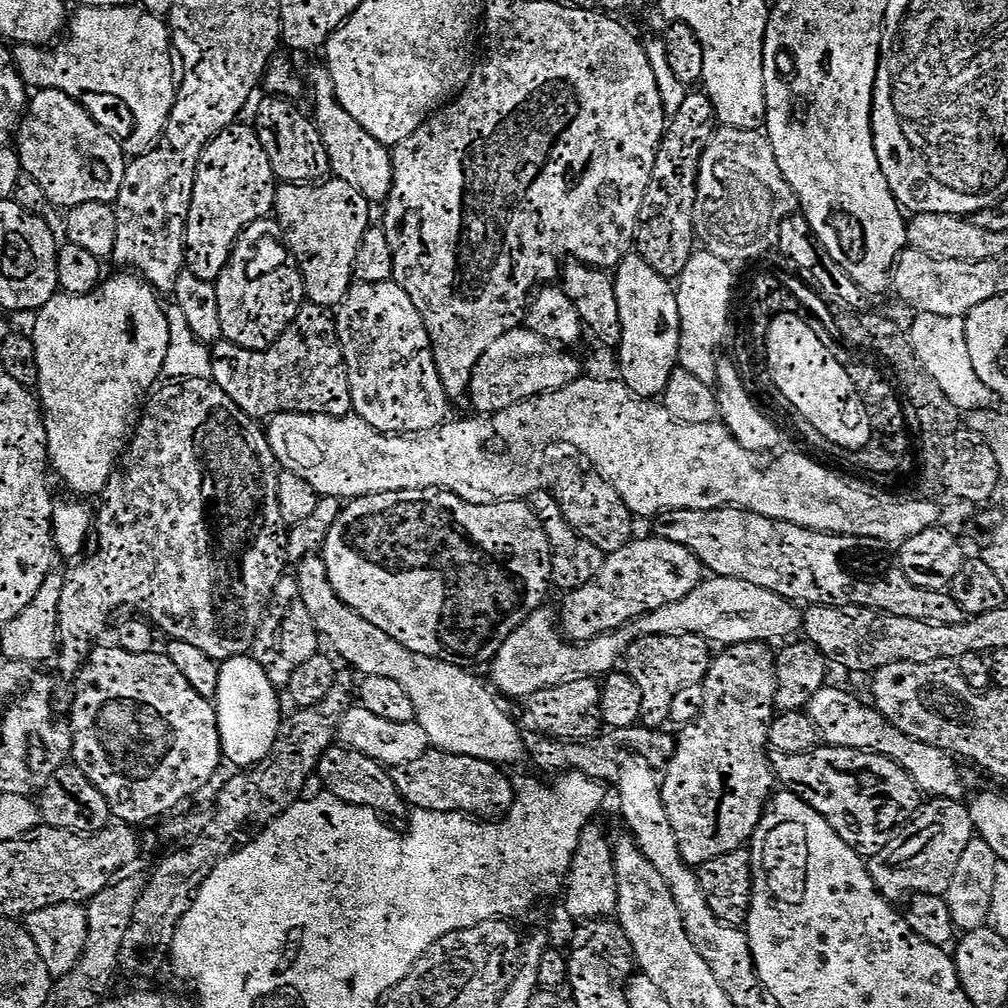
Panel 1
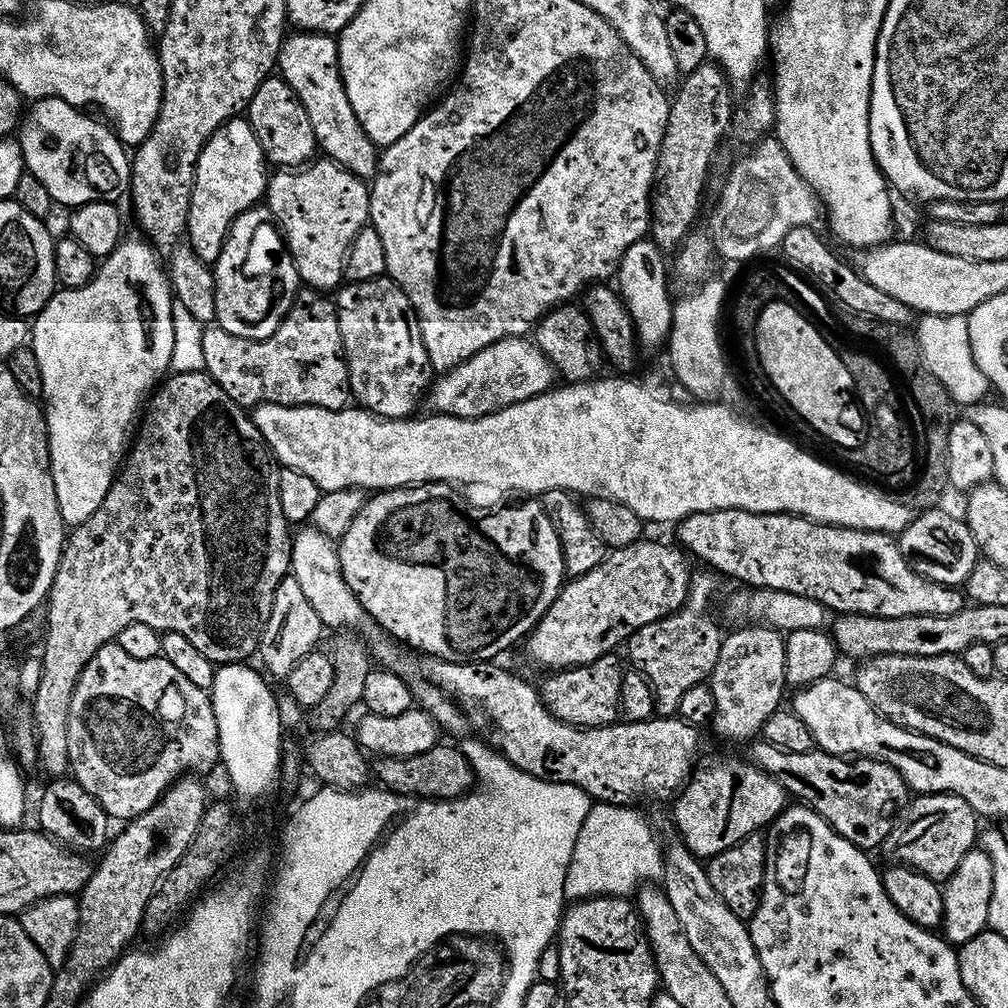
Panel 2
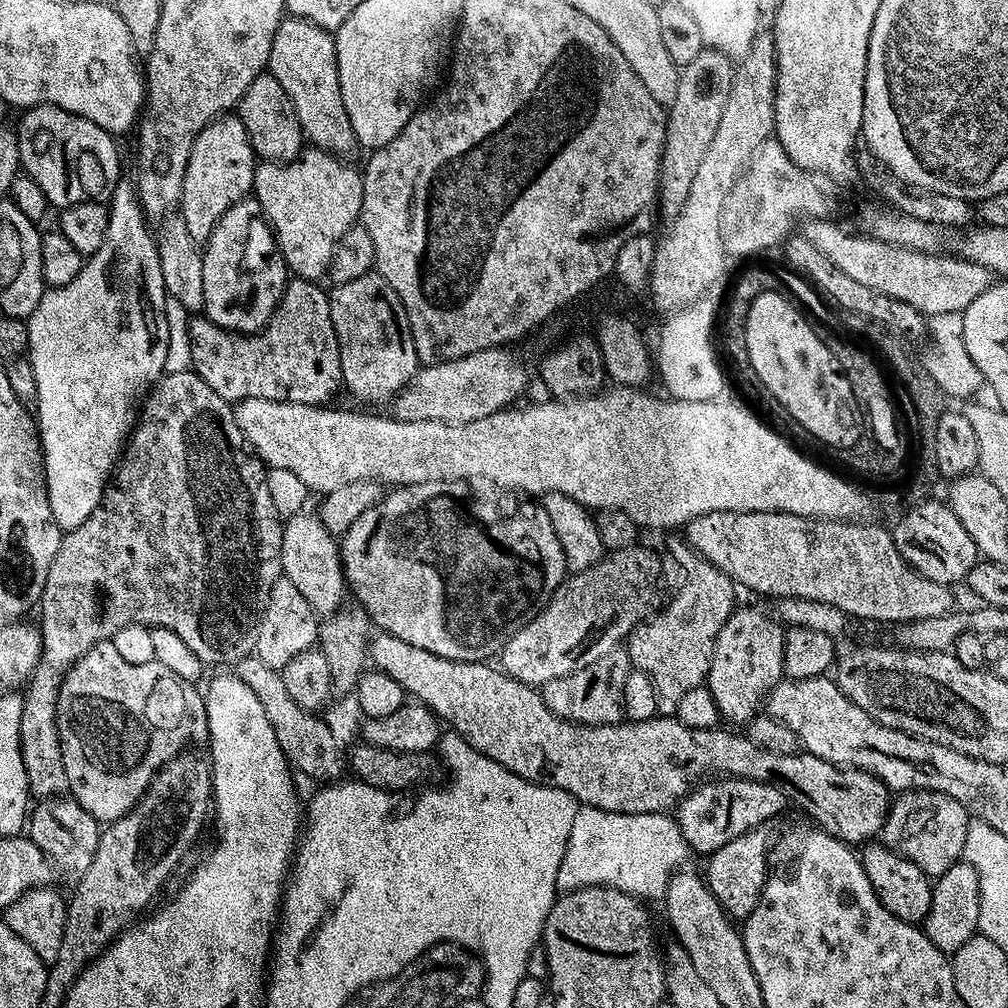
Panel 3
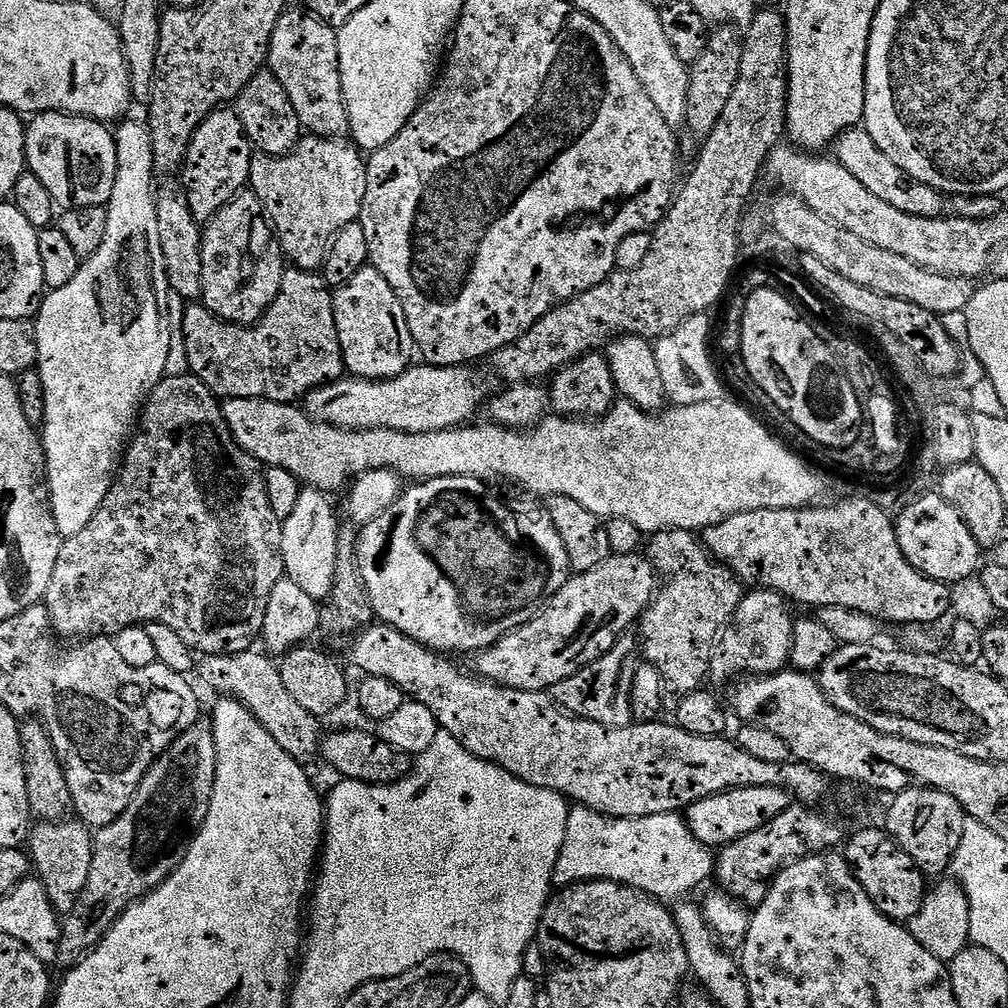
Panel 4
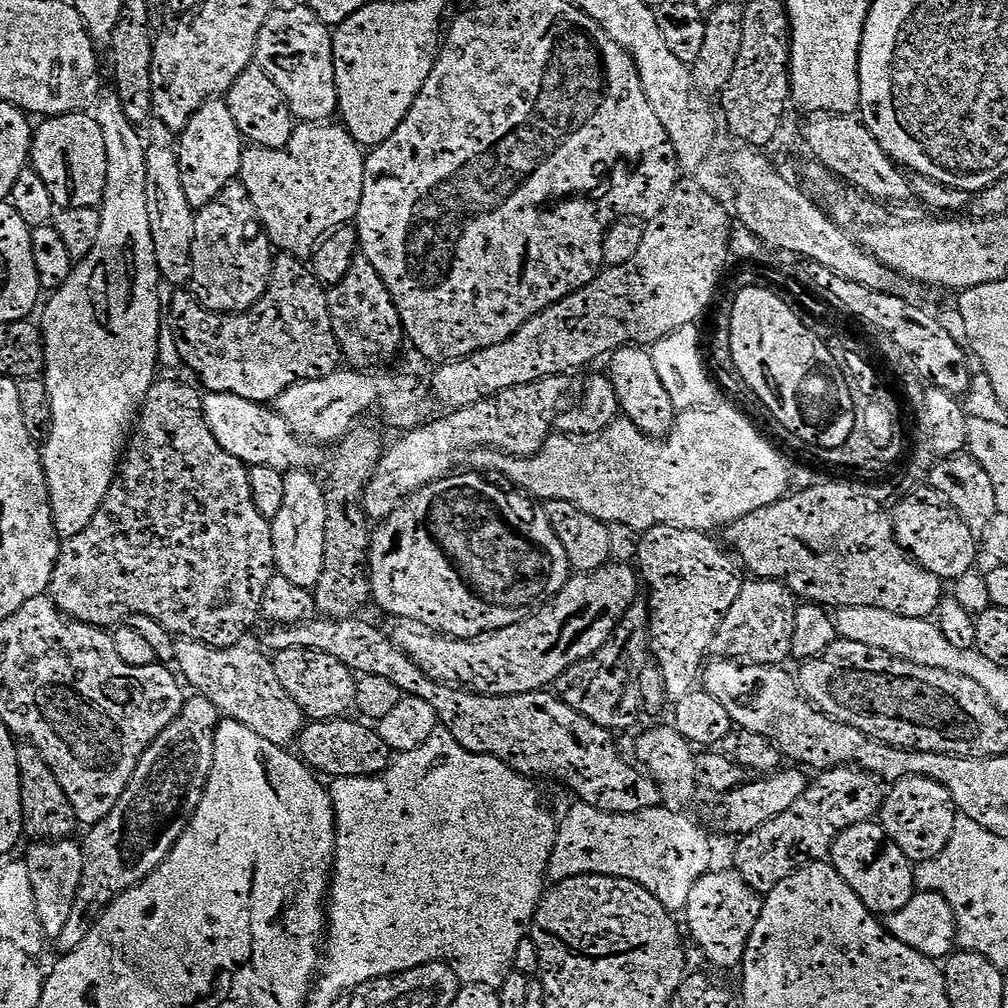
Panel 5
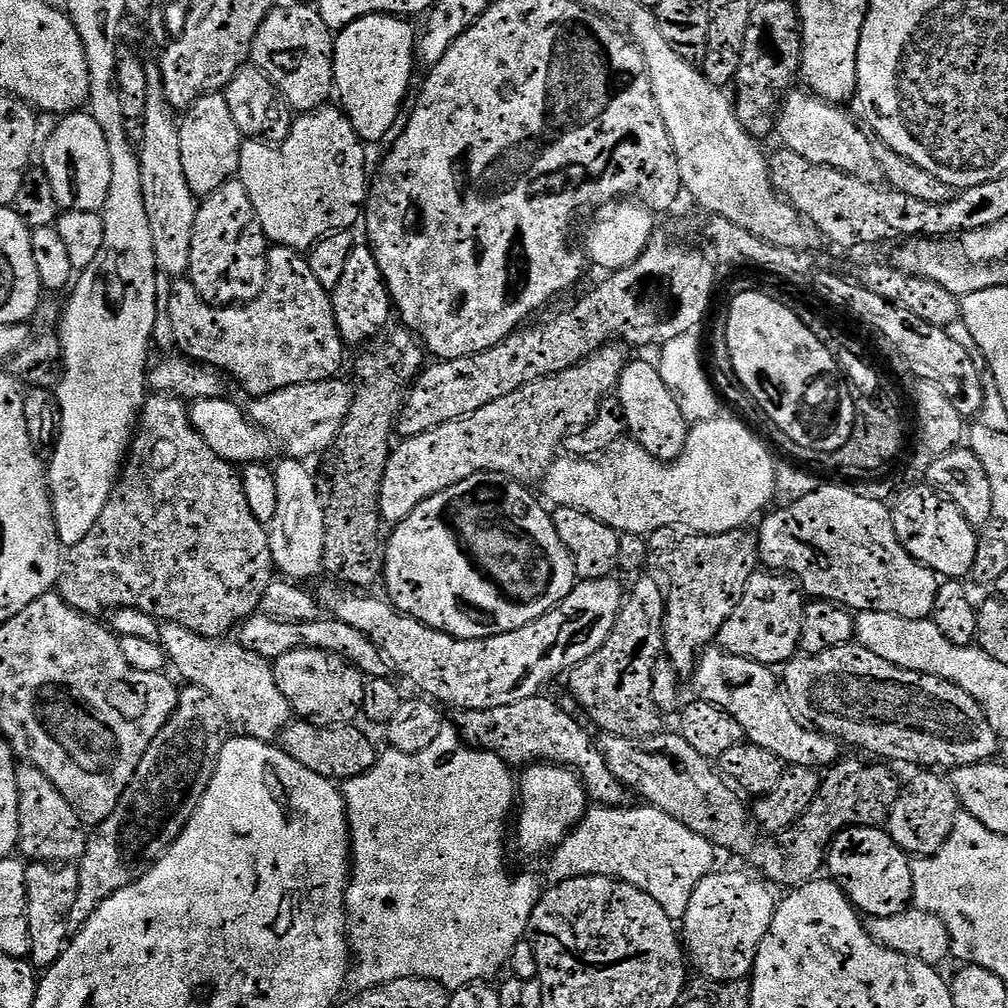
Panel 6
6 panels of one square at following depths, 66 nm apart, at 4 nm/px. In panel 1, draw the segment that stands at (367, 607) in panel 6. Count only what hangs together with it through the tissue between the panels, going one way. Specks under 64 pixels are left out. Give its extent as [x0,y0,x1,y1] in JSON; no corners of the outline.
[558,539,706,642]

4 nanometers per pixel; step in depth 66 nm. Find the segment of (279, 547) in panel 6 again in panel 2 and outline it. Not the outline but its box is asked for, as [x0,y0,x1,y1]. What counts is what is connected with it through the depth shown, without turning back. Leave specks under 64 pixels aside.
[290,528,397,666]

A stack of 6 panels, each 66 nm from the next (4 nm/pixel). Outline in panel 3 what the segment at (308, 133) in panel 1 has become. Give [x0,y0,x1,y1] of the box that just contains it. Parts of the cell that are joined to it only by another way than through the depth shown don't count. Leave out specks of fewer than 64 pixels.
[238,74,306,162]

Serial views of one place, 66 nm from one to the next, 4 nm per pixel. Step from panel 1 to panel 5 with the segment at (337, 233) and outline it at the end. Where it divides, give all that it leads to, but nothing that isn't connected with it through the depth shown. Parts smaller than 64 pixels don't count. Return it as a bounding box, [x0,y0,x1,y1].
[238,122,365,258]

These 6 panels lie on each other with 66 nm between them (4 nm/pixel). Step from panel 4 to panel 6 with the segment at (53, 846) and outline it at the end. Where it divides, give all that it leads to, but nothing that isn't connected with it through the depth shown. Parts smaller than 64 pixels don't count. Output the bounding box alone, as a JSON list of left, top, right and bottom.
[25,862,79,970]

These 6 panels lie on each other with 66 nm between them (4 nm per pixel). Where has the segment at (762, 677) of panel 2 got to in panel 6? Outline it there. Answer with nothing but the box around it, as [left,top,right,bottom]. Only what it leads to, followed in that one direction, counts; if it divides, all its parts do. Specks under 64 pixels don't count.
[716,570,806,664]

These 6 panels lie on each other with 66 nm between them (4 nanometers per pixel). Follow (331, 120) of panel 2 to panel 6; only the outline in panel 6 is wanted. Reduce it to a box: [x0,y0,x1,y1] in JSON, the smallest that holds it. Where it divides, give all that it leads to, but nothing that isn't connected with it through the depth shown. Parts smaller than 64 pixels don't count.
[251,4,334,113]

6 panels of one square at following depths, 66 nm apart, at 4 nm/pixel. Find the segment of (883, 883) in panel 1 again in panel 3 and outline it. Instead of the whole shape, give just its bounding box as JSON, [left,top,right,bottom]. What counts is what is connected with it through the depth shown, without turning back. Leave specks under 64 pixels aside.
[882,792,969,878]

